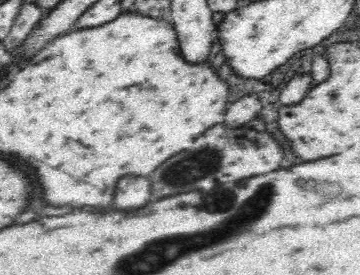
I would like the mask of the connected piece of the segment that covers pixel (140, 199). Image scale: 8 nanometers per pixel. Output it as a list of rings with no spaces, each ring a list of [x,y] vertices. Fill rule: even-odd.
[[[124,176],[118,182],[114,204],[118,210],[136,210],[150,200],[150,180],[140,176]]]

